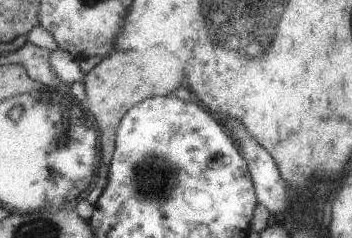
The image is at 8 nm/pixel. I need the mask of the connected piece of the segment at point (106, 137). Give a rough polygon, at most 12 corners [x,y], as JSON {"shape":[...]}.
{"shape":[[163,45],[107,54],[82,82],[99,163],[81,196],[106,185],[126,112],[172,94],[184,78]]}

